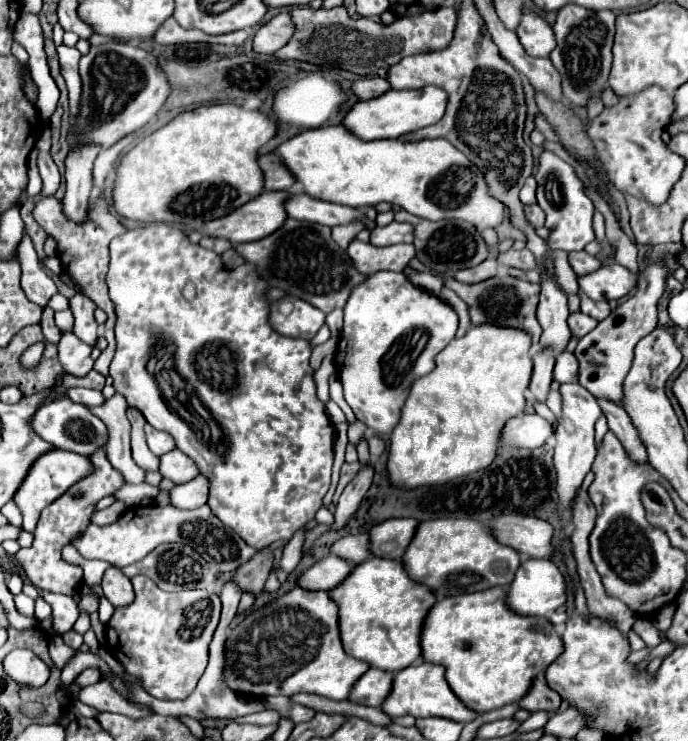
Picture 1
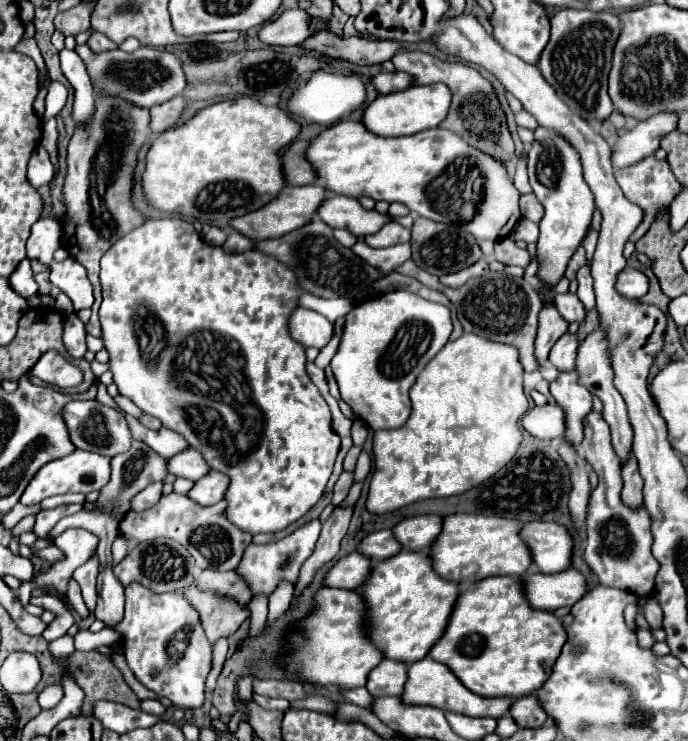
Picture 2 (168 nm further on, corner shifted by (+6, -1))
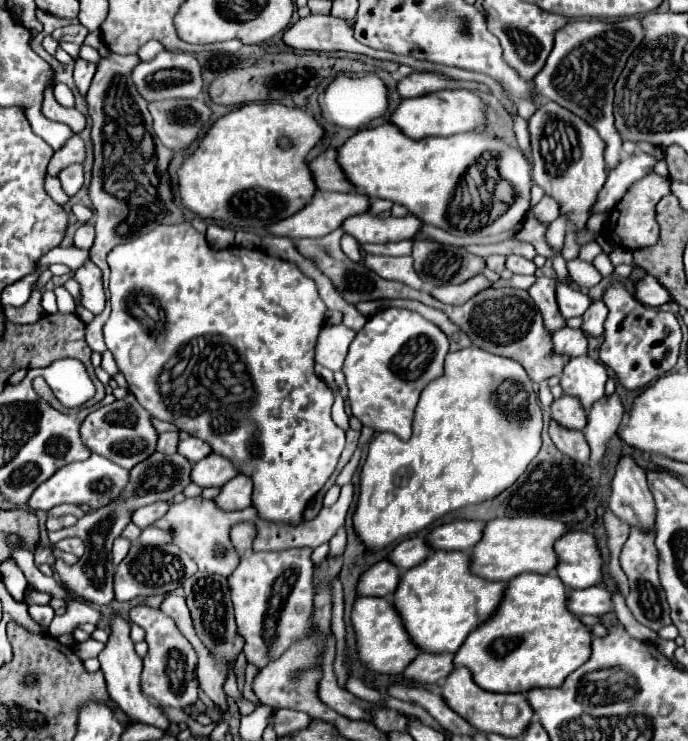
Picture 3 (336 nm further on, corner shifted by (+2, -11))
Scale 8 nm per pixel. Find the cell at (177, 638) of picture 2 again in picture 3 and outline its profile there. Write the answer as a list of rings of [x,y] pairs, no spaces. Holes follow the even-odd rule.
[[[138,604],[130,610],[130,620],[146,630],[148,654],[144,658],[142,684],[144,694],[154,700],[162,708],[186,708],[198,700],[198,678],[196,678],[196,652],[190,642],[180,634],[174,620],[164,616],[158,608],[150,608],[146,604]]]

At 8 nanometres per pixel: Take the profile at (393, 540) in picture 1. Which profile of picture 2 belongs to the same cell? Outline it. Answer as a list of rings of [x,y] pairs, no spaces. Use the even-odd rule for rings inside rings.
[[[434,514],[408,516],[402,522],[398,522],[392,528],[392,532],[394,538],[402,544],[402,548],[412,552],[424,552],[440,534],[440,526],[442,526],[442,518]]]

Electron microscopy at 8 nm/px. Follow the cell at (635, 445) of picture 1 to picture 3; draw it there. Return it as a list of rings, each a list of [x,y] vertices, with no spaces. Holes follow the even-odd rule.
[[[632,528],[630,538],[626,540],[626,544],[620,552],[620,566],[622,566],[624,574],[628,576],[628,584],[630,584],[630,592],[626,596],[626,606],[630,608],[632,616],[654,632],[672,624],[670,606],[666,602],[666,594],[658,580],[658,550],[654,546],[654,536],[650,536],[650,532],[640,532],[638,528]]]

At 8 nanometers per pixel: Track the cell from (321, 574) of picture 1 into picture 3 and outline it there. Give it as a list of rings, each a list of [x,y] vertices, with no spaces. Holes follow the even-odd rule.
[[[382,560],[374,564],[368,572],[362,574],[358,582],[358,594],[360,596],[380,596],[390,598],[400,582],[400,568],[396,568],[392,562]]]

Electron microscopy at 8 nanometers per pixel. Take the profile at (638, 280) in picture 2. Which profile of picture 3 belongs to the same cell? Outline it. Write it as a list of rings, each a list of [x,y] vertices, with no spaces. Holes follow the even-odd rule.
[[[646,274],[640,282],[636,282],[636,296],[642,304],[652,306],[652,308],[660,308],[660,306],[672,302],[670,292],[650,274]]]

